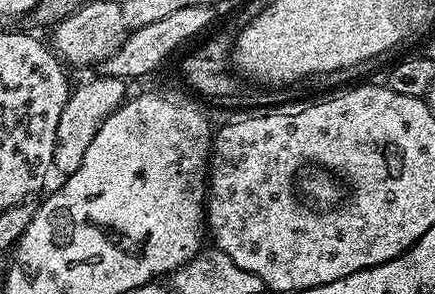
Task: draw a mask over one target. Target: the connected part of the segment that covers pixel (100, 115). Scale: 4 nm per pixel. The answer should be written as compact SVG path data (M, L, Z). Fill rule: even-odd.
M98 75L70 92L63 107L63 115L59 115L59 127L55 127L53 169L56 172L68 175L80 167L83 155L87 155L87 147L91 147L91 139L95 139L101 124L126 100L125 85L122 78Z

